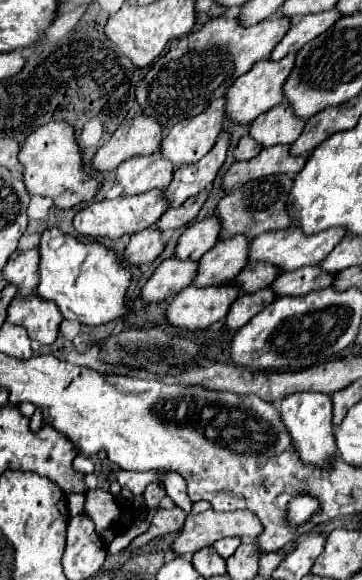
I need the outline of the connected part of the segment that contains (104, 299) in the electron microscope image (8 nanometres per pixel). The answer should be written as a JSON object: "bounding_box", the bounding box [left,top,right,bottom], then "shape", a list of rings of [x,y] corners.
{"bounding_box":[36,227,130,325],"shape":[[[52,227],[52,229],[44,229],[38,243],[38,253],[40,253],[40,261],[38,261],[40,283],[36,287],[36,295],[40,299],[54,301],[60,313],[64,315],[64,319],[80,321],[84,325],[102,325],[116,319],[118,315],[124,315],[124,291],[130,283],[130,273],[122,263],[118,263],[114,251],[106,249],[100,243],[82,243],[72,235],[62,235],[58,229]]]}

